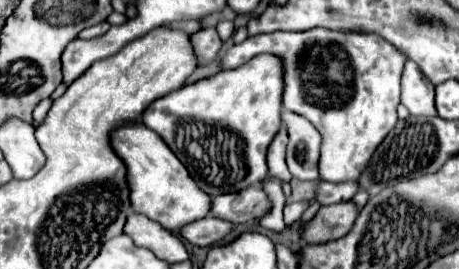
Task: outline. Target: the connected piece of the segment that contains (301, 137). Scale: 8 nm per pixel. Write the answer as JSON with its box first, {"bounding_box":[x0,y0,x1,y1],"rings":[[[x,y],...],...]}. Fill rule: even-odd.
{"bounding_box":[282,111,320,181],"rings":[[[282,111],[282,121],[288,125],[288,155],[286,163],[296,179],[318,181],[318,159],[320,159],[320,133],[318,129],[292,111]]]}

